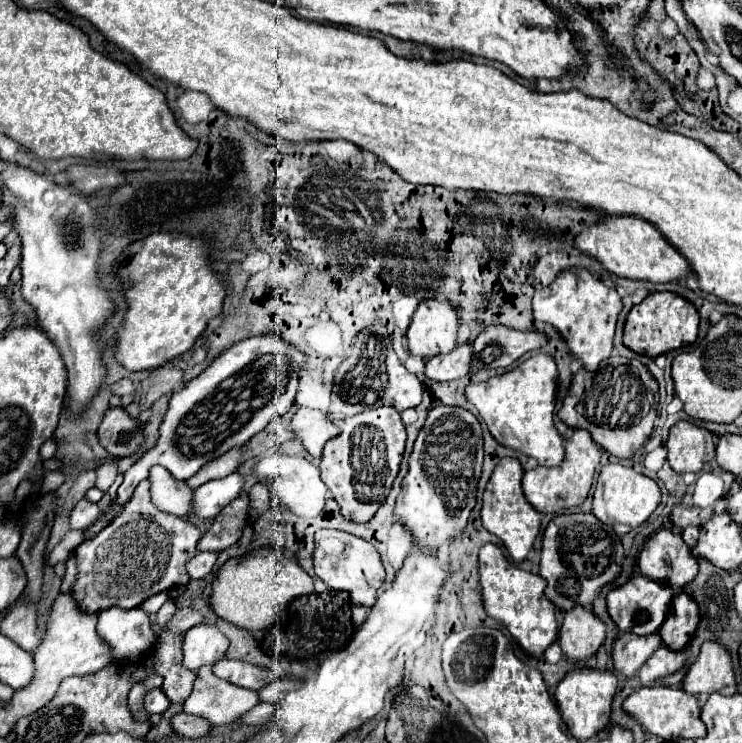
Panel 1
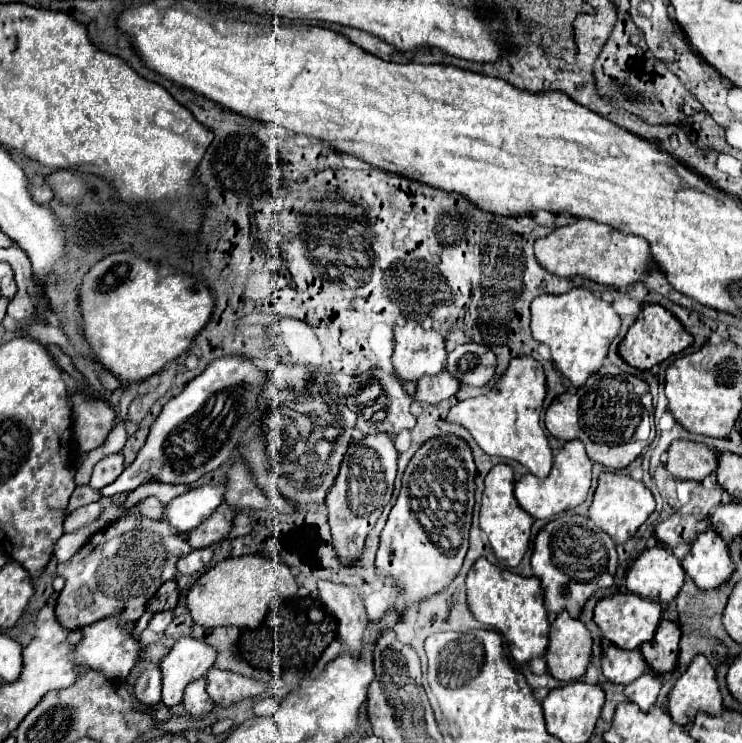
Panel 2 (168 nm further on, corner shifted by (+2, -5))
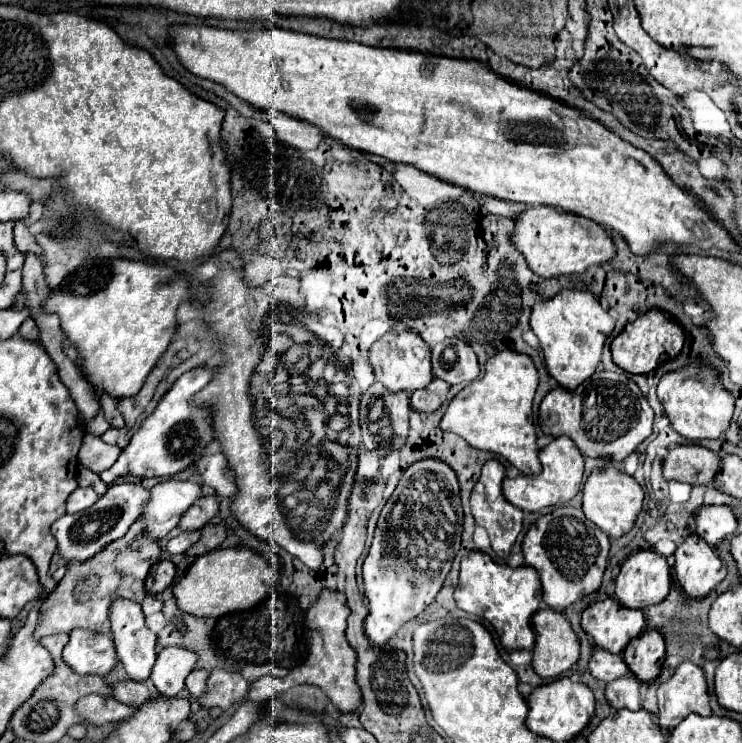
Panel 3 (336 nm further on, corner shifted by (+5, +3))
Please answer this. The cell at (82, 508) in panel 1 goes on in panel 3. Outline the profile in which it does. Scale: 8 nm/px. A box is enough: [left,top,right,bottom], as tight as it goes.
[67,488,99,514]

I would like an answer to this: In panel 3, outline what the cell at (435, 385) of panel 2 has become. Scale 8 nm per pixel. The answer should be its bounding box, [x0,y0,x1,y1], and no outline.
[411,378,449,412]

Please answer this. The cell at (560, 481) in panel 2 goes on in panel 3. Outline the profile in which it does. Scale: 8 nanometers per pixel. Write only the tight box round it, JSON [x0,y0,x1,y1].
[503,436,583,512]

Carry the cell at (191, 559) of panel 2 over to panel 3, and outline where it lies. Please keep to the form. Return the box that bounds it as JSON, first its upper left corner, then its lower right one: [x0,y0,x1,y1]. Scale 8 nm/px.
[165,530,201,554]

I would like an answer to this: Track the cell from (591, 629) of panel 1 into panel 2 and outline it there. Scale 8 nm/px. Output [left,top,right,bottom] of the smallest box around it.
[546,612,592,682]

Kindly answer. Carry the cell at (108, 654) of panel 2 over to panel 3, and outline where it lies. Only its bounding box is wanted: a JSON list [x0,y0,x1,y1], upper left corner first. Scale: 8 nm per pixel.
[63,628,117,676]

